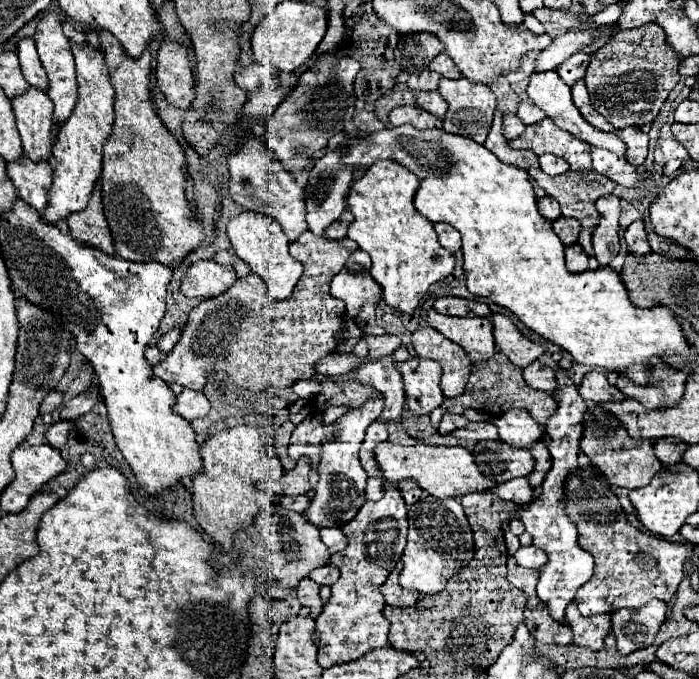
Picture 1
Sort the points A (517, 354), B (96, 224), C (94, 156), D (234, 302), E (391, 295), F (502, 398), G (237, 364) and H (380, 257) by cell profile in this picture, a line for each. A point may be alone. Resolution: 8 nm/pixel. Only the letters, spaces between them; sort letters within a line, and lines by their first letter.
A
B
C
D G
E H
F

